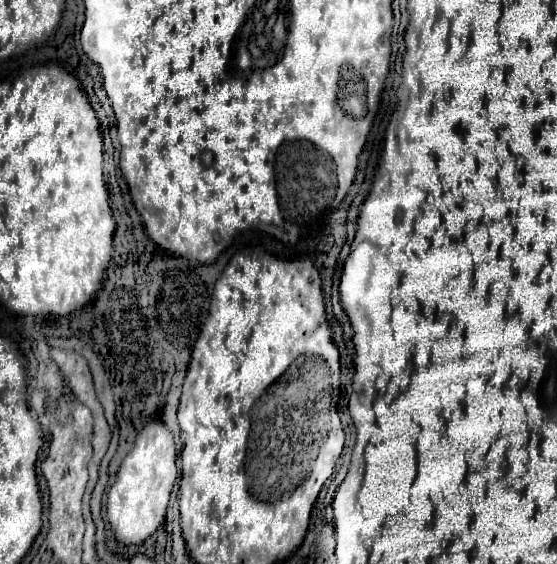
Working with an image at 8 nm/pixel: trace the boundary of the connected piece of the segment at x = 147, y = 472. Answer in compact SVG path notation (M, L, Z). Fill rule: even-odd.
M154 419L138 433L138 439L122 461L116 483L106 499L106 515L118 543L140 545L164 523L176 475L176 445L172 431L160 419Z

